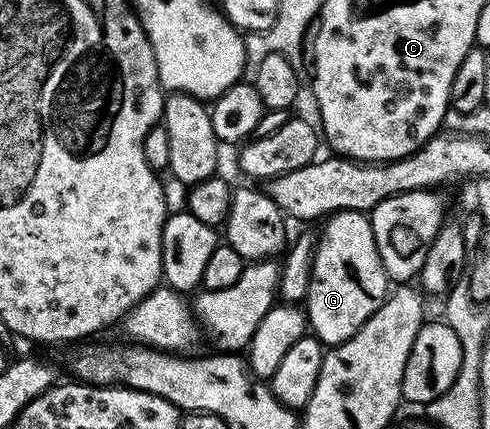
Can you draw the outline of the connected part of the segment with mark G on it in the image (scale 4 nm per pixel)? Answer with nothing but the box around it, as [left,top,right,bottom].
[306,209,390,347]

